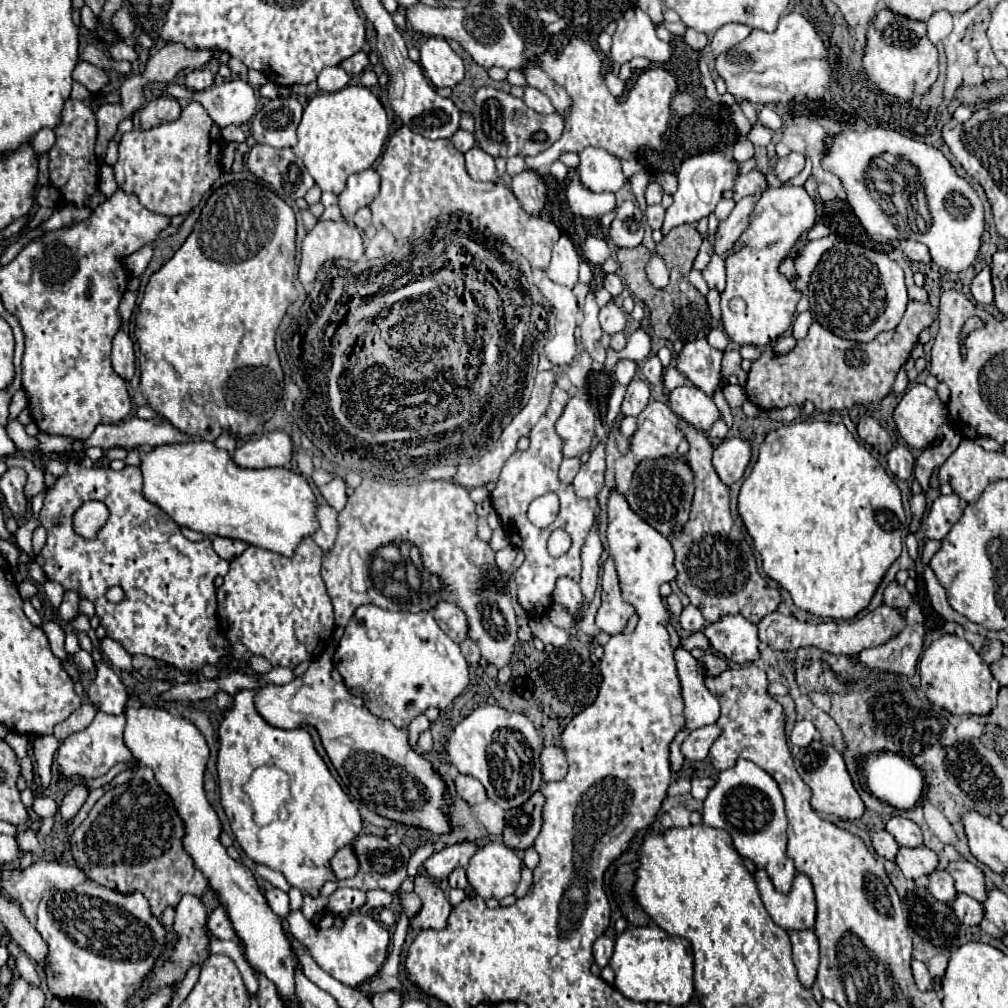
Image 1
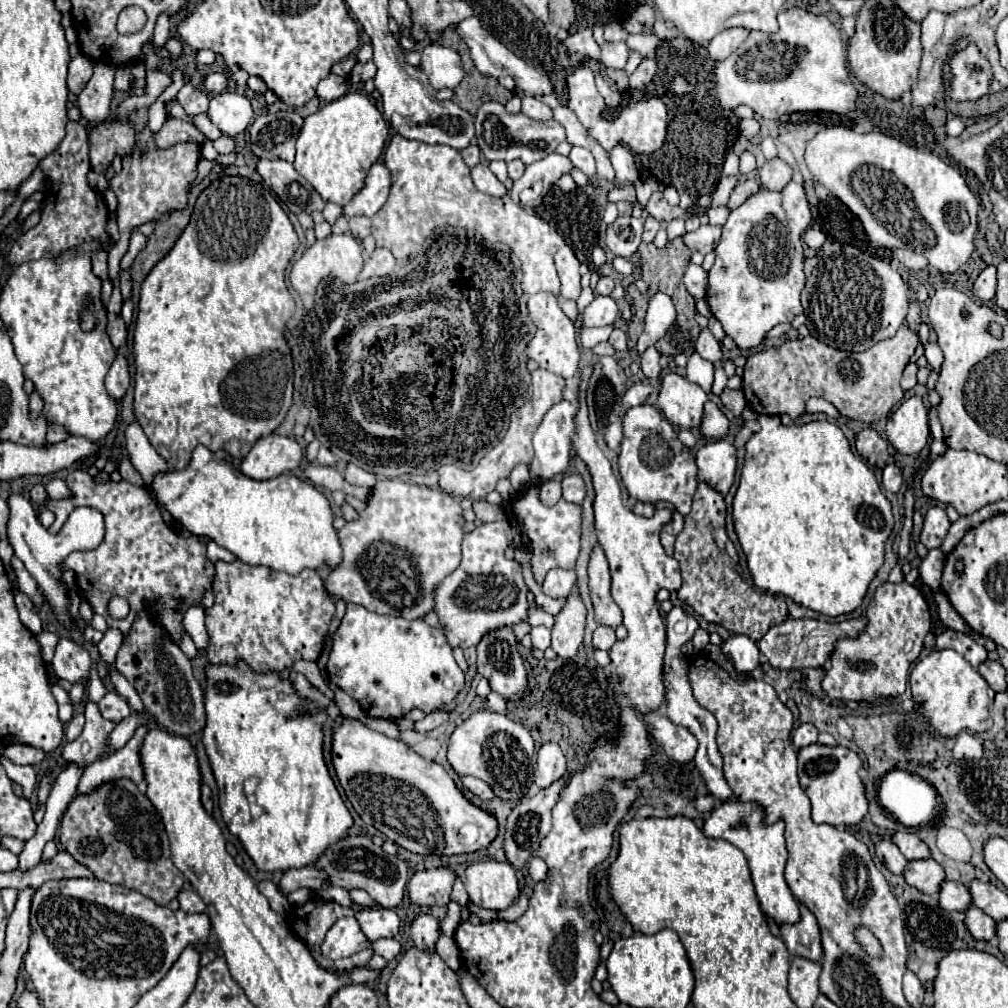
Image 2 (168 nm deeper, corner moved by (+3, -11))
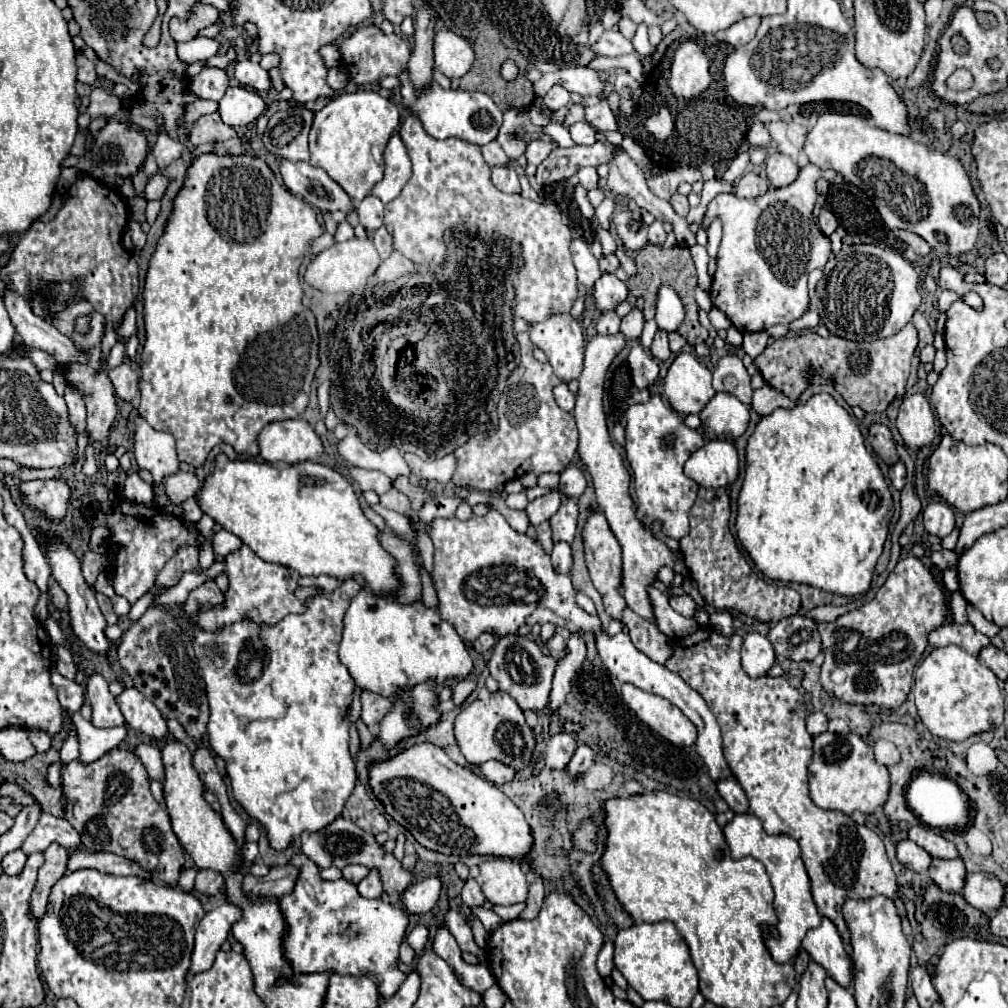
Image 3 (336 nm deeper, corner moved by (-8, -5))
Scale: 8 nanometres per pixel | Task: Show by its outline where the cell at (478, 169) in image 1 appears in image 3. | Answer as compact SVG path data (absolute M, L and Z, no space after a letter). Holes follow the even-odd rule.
M492 167L492 183L504 193L520 193L520 181L514 169Z

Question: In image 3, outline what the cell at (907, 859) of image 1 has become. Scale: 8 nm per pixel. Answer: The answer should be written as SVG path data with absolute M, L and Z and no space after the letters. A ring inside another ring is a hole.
M934 859L930 865L930 877L944 891L958 893L966 883L966 867L962 859Z

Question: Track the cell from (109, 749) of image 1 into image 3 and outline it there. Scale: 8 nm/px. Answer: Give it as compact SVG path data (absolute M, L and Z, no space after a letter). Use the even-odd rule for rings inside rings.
M98 673L88 675L86 699L92 705L94 727L118 727L118 723L124 723L124 717L116 705L116 699L114 695L110 695L108 683L102 675Z

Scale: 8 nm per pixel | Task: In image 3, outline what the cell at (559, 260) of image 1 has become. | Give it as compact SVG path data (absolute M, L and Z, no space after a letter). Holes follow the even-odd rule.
M576 237L570 245L570 251L572 251L572 259L574 259L574 265L576 265L576 271L578 271L578 281L592 289L594 283L598 281L598 277L602 275L600 269L598 269L598 259L590 253L586 241L582 237Z

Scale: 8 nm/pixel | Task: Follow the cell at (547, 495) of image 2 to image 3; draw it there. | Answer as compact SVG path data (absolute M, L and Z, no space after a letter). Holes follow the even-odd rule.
M554 489L548 495L542 495L542 497L534 499L534 501L530 501L528 507L526 507L530 523L532 525L540 525L542 521L550 519L558 511L558 507L560 507L560 497L562 497L560 491Z

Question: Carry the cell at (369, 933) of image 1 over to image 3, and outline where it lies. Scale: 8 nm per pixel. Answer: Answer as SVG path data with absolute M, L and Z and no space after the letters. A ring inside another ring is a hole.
M414 927L414 929L410 931L410 935L406 937L406 941L410 943L410 947L412 947L416 953L422 953L422 949L424 949L426 943L428 943L428 935L430 935L428 927Z

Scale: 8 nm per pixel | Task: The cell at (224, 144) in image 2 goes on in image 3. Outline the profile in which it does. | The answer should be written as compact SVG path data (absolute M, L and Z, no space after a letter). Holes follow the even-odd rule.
M218 113L202 115L200 119L194 121L192 133L190 133L190 143L194 147L198 145L212 145L212 143L222 143L232 137L236 137L238 131L226 123L222 123Z

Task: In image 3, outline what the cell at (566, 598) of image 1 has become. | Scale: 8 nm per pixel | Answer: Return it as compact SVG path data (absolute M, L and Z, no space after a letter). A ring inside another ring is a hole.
M554 543L552 549L552 565L558 573L570 573L572 569L572 551L568 543Z

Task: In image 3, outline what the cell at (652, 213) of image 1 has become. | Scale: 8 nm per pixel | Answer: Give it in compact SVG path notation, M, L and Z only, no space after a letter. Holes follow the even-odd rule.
M654 221L648 231L648 241L654 245L662 245L666 241L666 231L662 227L662 221Z

